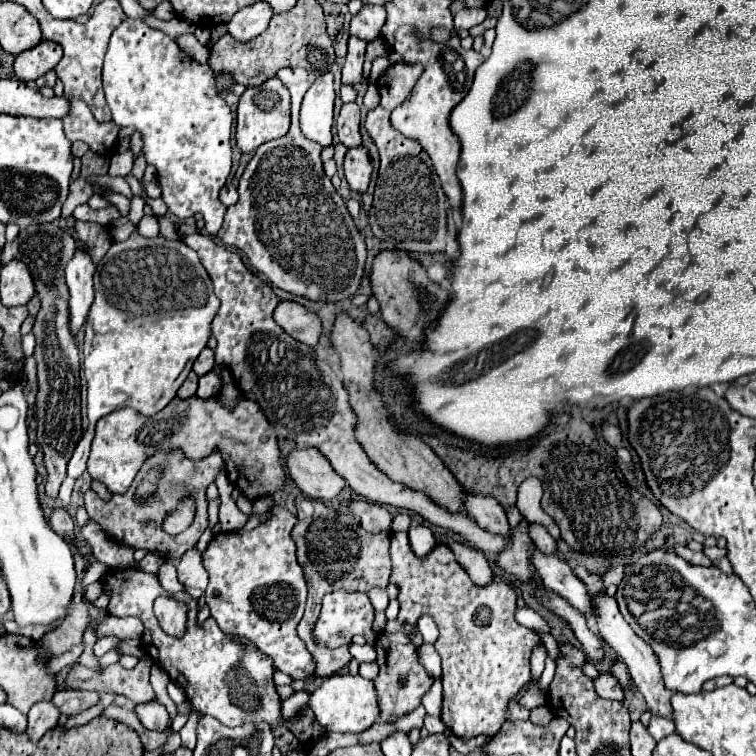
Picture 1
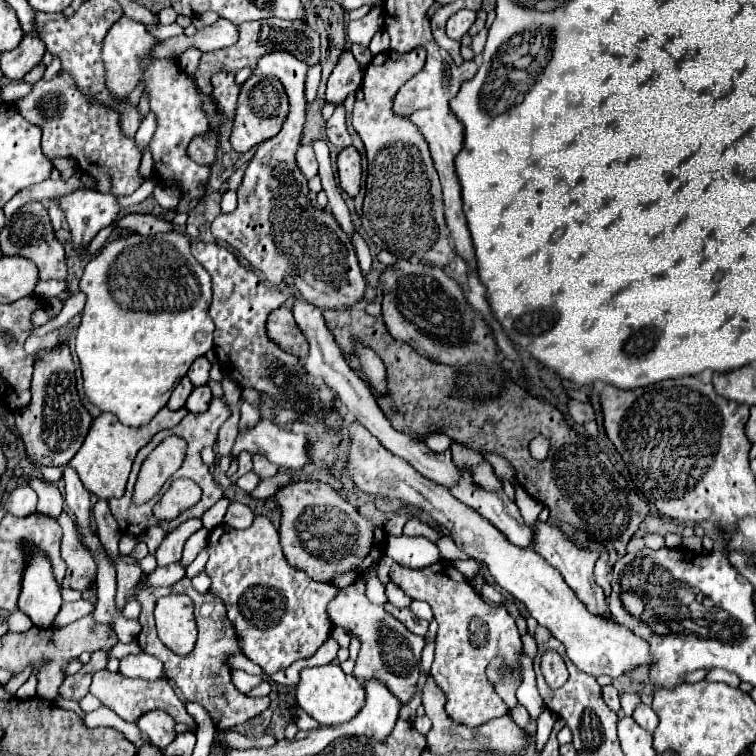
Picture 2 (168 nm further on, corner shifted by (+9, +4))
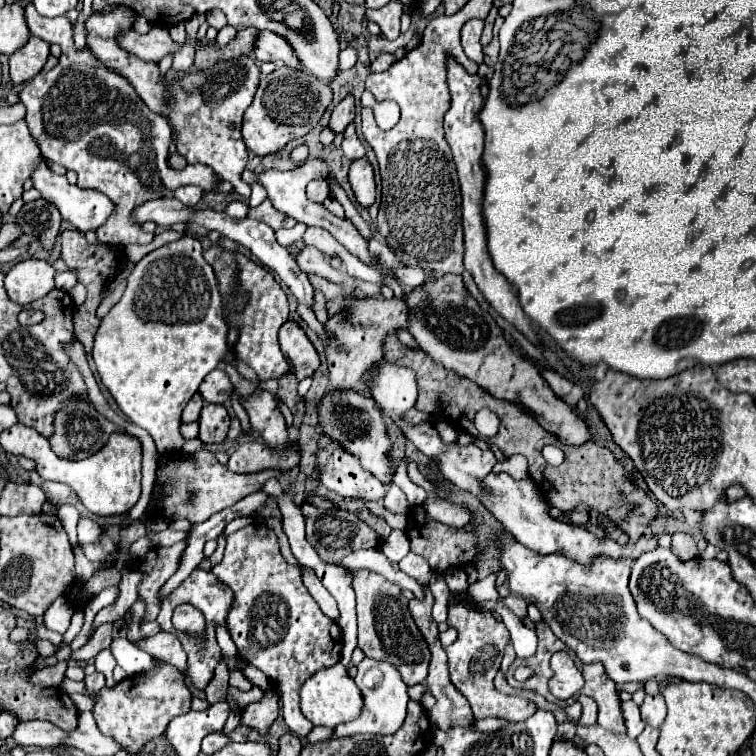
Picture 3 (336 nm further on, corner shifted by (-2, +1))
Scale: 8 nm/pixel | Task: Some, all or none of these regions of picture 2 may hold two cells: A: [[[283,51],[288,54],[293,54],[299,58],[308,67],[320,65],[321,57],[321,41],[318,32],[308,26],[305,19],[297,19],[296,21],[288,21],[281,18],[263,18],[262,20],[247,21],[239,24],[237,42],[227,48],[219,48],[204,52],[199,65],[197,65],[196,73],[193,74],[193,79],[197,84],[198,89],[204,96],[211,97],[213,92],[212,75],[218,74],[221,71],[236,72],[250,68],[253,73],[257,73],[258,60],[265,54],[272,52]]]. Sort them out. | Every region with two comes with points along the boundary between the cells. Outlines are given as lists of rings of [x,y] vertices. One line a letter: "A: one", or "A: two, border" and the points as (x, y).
A: one

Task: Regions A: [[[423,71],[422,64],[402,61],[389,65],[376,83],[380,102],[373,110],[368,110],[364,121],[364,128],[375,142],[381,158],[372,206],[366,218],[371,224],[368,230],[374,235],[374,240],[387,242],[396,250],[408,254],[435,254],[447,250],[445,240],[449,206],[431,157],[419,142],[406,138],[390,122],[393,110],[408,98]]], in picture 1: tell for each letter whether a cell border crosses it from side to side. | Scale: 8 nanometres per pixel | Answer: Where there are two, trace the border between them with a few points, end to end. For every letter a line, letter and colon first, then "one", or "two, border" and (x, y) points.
A: one

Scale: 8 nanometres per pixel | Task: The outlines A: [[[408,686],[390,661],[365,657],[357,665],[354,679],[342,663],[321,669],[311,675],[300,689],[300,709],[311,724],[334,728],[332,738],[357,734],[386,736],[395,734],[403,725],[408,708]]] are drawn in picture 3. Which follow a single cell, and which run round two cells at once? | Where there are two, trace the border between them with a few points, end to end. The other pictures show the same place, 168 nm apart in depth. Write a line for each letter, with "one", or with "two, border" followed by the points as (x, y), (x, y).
A: two, border (354, 679), (362, 696), (362, 707), (353, 719), (340, 723), (334, 728)

